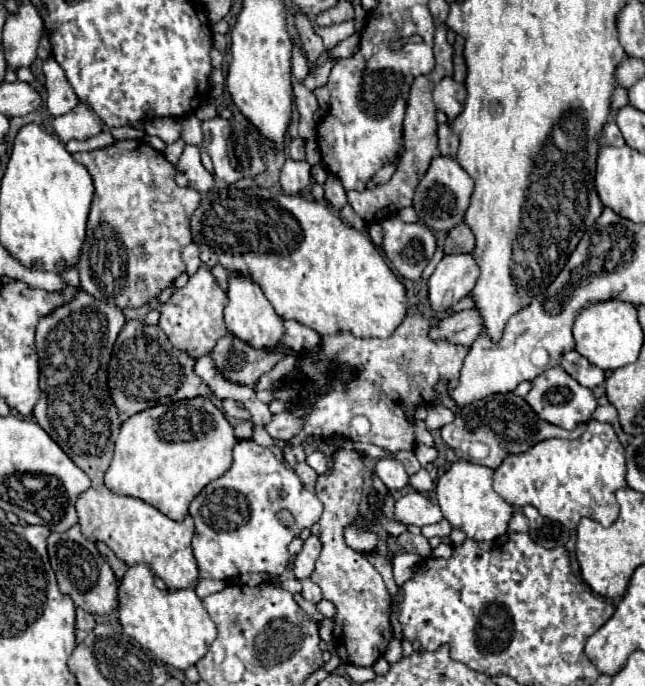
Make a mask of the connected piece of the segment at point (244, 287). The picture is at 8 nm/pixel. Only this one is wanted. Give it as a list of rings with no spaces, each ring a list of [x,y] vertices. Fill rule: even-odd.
[[[229,273],[229,291],[227,291],[227,307],[225,307],[225,323],[229,333],[243,339],[245,343],[251,343],[253,347],[275,347],[281,343],[283,337],[283,323],[281,317],[275,313],[271,303],[267,301],[263,289],[253,283],[249,277],[241,273]]]

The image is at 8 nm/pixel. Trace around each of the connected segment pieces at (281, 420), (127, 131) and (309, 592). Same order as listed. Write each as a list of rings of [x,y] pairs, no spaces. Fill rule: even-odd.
[[[289,411],[285,413],[279,413],[279,415],[273,415],[271,421],[265,425],[267,433],[273,437],[273,439],[291,439],[291,435],[295,435],[295,431],[299,431],[299,419],[295,419]]]
[[[115,127],[115,129],[111,129],[111,135],[117,141],[121,141],[121,139],[145,139],[145,131],[135,129],[135,127]]]
[[[303,579],[301,583],[303,583],[303,591],[301,591],[301,595],[303,595],[303,599],[305,599],[305,601],[319,603],[319,601],[323,599],[323,597],[321,597],[321,589],[319,589],[319,585],[317,585],[317,583],[313,583],[311,579]]]

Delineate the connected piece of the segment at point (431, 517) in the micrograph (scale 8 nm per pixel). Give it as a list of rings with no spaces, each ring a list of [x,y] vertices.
[[[409,491],[407,495],[399,497],[395,503],[395,519],[405,525],[425,527],[425,525],[439,523],[443,519],[443,513],[439,505],[431,503],[417,491]]]

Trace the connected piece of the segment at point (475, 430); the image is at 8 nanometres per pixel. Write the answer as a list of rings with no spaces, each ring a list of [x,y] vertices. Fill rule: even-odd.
[[[497,393],[485,399],[479,399],[475,403],[471,403],[469,407],[465,407],[461,411],[459,417],[455,417],[453,423],[441,427],[441,437],[443,441],[453,447],[457,453],[461,453],[461,443],[463,441],[483,441],[489,445],[489,455],[479,461],[479,465],[497,469],[499,463],[505,459],[505,455],[509,453],[519,453],[519,451],[527,451],[529,447],[533,447],[535,443],[549,439],[549,437],[563,437],[563,439],[577,439],[585,433],[585,423],[579,425],[575,431],[565,431],[561,427],[555,427],[547,421],[541,421],[531,407],[525,403],[523,397],[517,397],[513,393]]]

